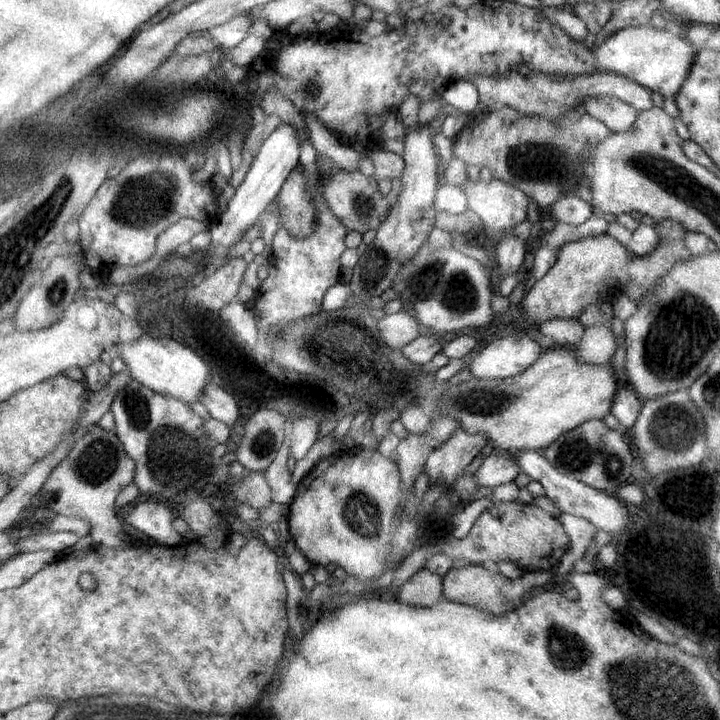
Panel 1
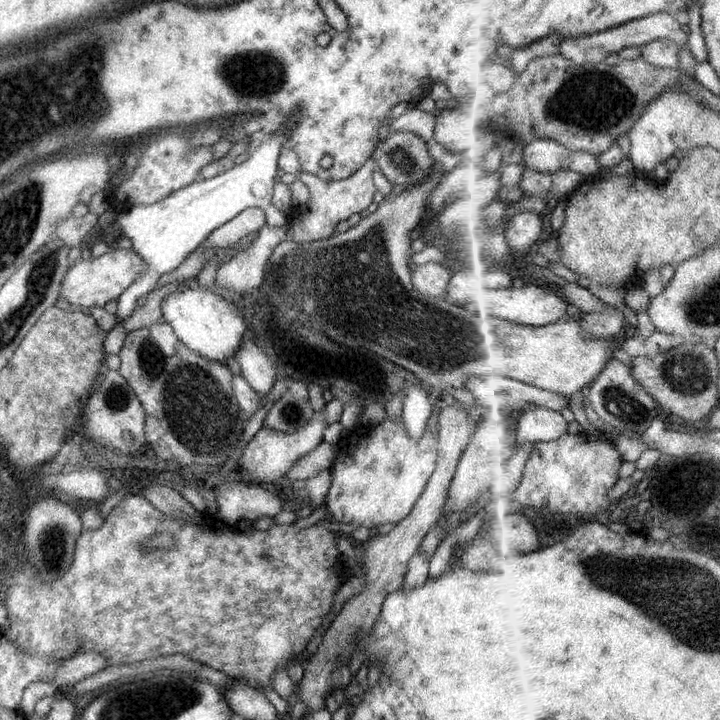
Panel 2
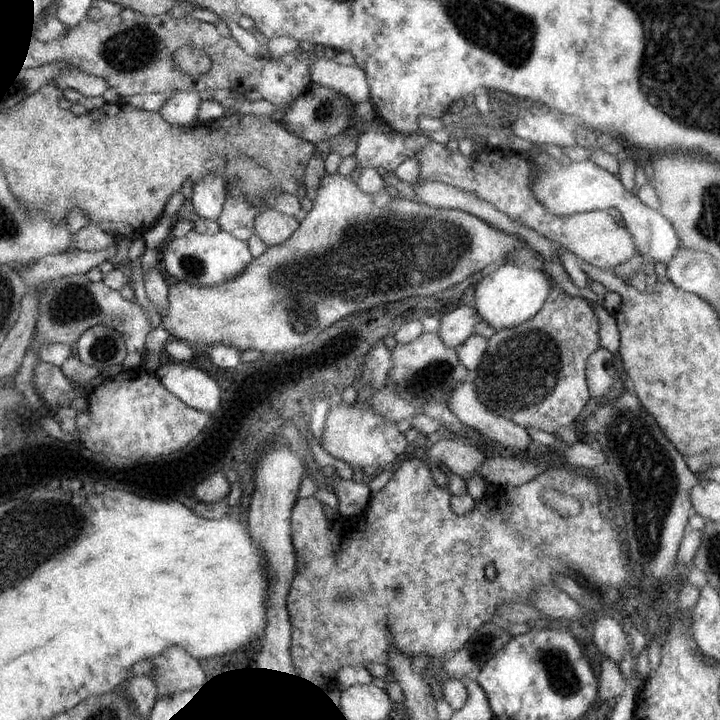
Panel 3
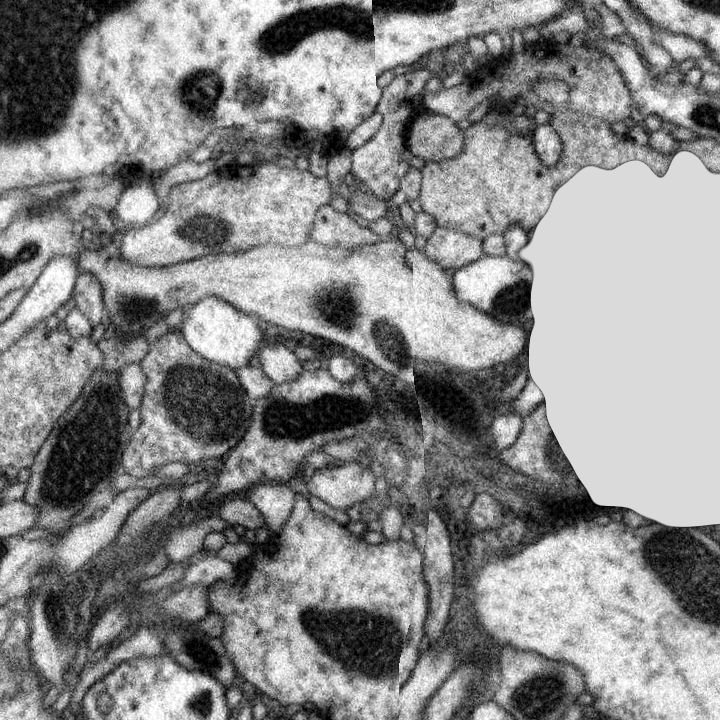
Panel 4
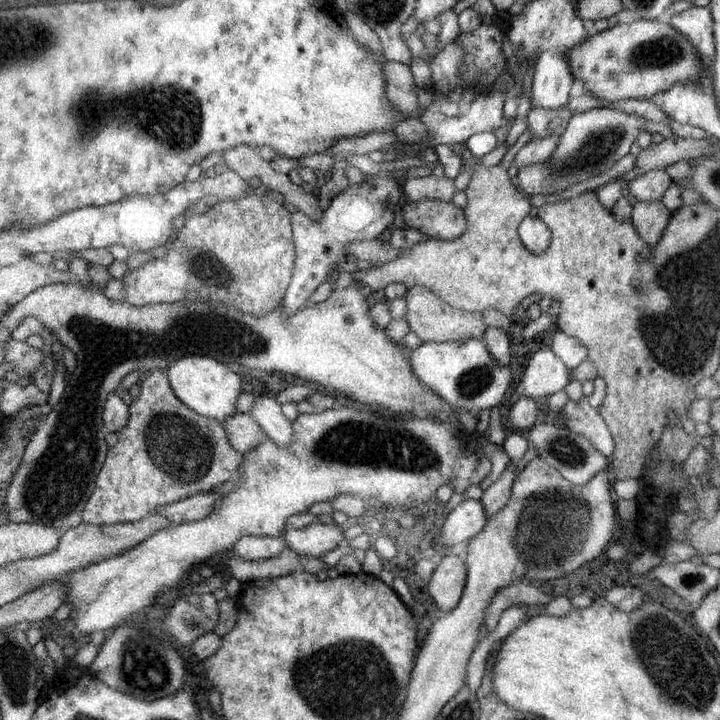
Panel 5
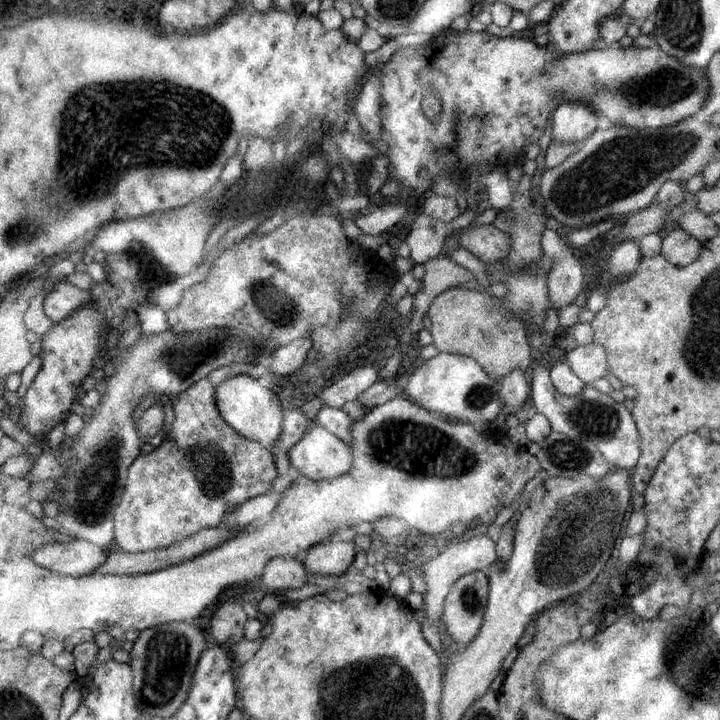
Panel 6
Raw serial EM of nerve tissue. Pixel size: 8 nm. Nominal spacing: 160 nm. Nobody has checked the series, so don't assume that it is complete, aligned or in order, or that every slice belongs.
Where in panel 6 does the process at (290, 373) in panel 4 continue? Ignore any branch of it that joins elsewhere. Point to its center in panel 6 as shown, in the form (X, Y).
(322, 455)

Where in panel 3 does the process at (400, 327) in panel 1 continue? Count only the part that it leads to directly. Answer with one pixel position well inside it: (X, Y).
(272, 228)

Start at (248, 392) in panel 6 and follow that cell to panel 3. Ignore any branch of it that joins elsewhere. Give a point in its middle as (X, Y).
(506, 298)

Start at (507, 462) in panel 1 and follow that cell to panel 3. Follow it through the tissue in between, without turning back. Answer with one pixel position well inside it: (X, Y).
(191, 385)

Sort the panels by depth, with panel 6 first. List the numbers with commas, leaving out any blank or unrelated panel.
6, 5, 4, 3, 2, 1

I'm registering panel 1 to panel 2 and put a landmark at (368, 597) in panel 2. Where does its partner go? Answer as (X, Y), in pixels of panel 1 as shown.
(334, 637)

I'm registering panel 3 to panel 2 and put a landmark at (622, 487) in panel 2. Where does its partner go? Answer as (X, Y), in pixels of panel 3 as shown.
(95, 430)

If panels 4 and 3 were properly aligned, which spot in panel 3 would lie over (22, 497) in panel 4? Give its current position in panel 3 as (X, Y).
(688, 480)

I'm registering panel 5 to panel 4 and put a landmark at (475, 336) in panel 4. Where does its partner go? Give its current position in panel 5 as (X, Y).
(456, 407)

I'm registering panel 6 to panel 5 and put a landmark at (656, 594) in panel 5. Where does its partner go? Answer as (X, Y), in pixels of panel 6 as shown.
(675, 602)

